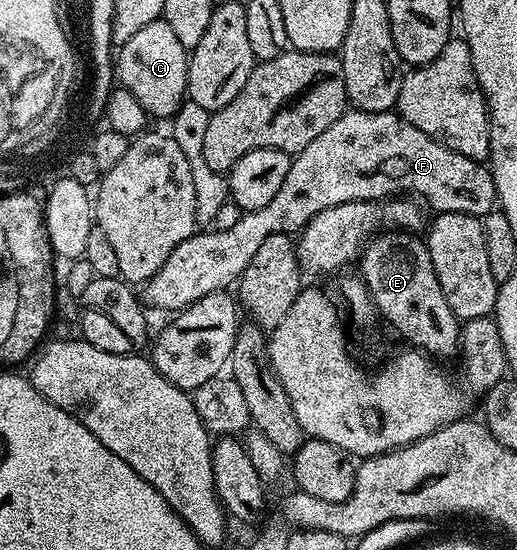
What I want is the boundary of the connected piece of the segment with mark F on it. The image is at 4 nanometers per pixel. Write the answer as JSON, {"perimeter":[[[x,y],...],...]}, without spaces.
{"perimeter":[[[347,110],[343,112],[340,118],[336,118],[336,122],[332,122],[332,126],[328,126],[328,130],[324,130],[324,134],[320,134],[320,138],[312,138],[312,142],[308,142],[308,146],[304,146],[304,150],[297,153],[297,155],[291,159],[288,174],[285,176],[284,182],[280,186],[280,190],[276,190],[272,202],[268,202],[268,206],[260,206],[260,210],[256,210],[255,212],[242,212],[241,215],[239,215],[239,220],[236,221],[235,224],[230,224],[227,228],[220,229],[219,232],[210,232],[214,230],[195,231],[194,235],[189,236],[184,242],[180,242],[180,246],[176,246],[176,250],[172,250],[172,254],[168,254],[168,262],[164,262],[164,266],[160,266],[160,270],[156,270],[156,274],[152,274],[152,278],[141,285],[141,299],[149,306],[162,308],[167,314],[177,314],[181,312],[182,309],[187,308],[192,302],[204,298],[204,294],[212,294],[213,292],[221,292],[229,289],[231,285],[244,274],[248,262],[252,262],[256,250],[260,250],[261,244],[264,243],[264,238],[268,238],[272,234],[301,233],[302,229],[306,227],[306,223],[316,214],[320,214],[320,210],[335,208],[338,204],[347,204],[353,200],[402,198],[407,194],[413,194],[419,201],[425,202],[427,205],[430,203],[431,206],[434,207],[433,211],[435,213],[459,212],[460,214],[468,214],[469,216],[476,216],[479,218],[485,216],[487,212],[495,211],[496,201],[498,199],[496,186],[492,182],[492,174],[485,163],[473,160],[472,158],[464,158],[464,154],[456,154],[456,150],[448,150],[448,146],[440,146],[440,142],[428,138],[428,134],[424,134],[424,130],[416,130],[416,126],[412,126],[407,120],[403,120],[402,117],[398,115],[397,111],[360,112],[357,110]]]}

